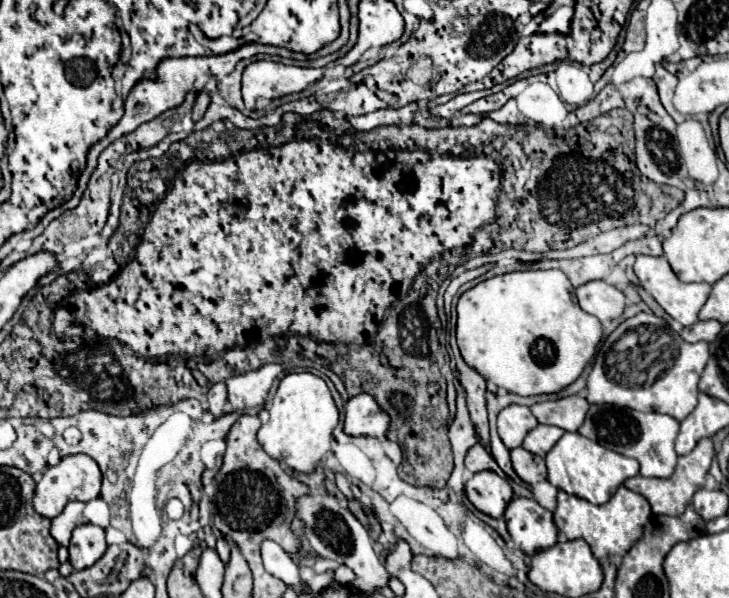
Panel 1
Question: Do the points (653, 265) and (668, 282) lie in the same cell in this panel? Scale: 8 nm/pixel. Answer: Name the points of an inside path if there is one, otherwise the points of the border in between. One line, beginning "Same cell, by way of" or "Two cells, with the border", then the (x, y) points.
Same cell, by way of (656, 276)

